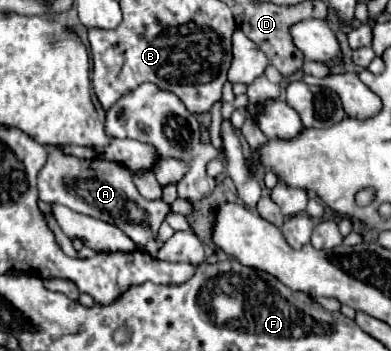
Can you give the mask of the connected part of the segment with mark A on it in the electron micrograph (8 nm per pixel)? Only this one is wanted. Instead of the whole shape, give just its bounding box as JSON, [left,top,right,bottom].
[38,146,170,254]

